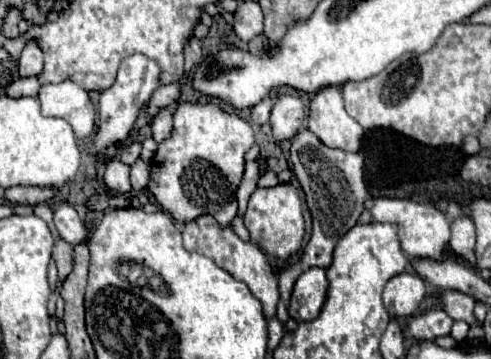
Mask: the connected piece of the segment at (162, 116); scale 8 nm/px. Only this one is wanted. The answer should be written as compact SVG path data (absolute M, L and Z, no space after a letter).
M161 109L161 111L153 117L151 131L153 131L153 139L155 139L157 143L169 139L169 137L171 137L171 131L173 131L173 113L171 113L169 109Z

